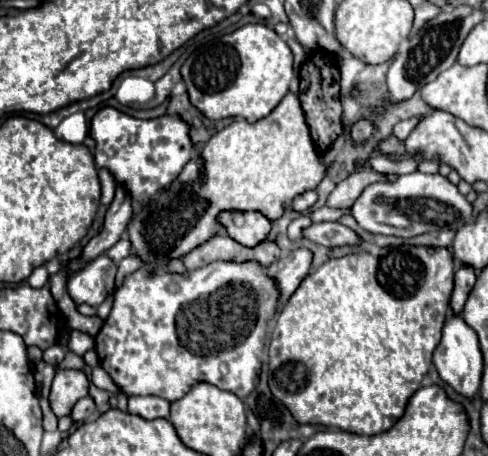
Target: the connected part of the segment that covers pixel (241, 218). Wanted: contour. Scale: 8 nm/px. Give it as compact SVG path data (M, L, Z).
M224 210L216 216L216 220L232 240L244 246L256 246L270 232L270 220L260 212Z

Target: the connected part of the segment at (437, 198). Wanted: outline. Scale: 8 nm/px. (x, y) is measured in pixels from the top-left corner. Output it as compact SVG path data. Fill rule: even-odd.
M412 172L398 176L396 180L382 180L368 184L358 200L350 206L350 214L364 230L384 236L402 236L412 238L430 230L448 228L458 230L472 218L472 206L458 192L448 178L438 174L420 174Z

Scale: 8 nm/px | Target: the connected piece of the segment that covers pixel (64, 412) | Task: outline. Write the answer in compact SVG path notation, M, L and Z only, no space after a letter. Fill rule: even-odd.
M56 370L52 388L50 388L50 408L62 418L68 416L74 404L88 394L88 378L82 370Z

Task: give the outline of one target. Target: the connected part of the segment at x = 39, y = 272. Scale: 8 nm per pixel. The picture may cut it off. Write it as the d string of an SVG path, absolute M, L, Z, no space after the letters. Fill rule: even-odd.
M44 266L36 268L36 270L28 276L26 282L28 282L32 288L42 288L42 286L46 286L46 284L48 284L48 270L46 270Z

